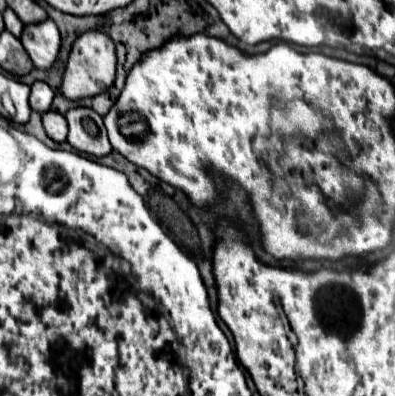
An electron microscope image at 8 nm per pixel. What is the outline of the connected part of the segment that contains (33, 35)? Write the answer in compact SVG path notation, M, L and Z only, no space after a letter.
M52 19L26 25L20 41L36 69L50 69L60 51L60 31Z

